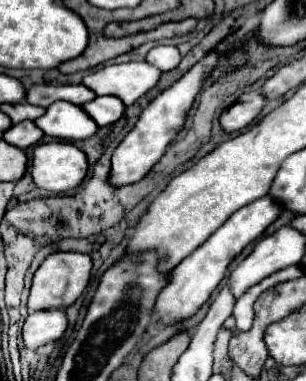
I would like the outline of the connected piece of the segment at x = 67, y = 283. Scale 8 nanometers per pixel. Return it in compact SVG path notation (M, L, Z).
M54 252L54 254L50 254L34 274L30 298L28 298L28 312L74 304L76 298L88 286L90 272L92 272L92 258L88 254L80 254L80 252Z

